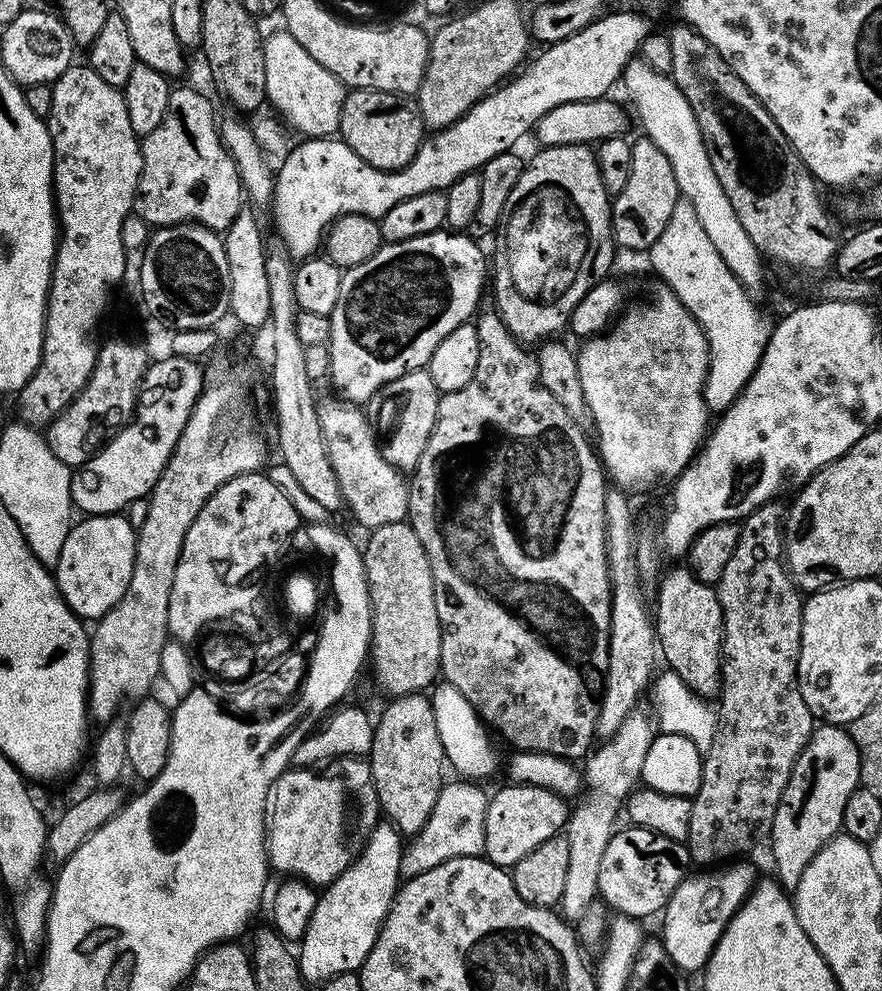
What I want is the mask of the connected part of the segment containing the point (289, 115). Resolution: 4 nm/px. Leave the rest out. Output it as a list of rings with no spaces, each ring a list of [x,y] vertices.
[[[279,31],[263,41],[267,103],[285,121],[288,119],[298,131],[304,132],[300,134],[305,137],[328,138],[339,133],[342,102],[346,95],[345,85],[340,83],[337,76],[330,74],[326,66],[314,62],[314,58],[306,54],[302,46],[298,46],[298,42],[288,31]]]

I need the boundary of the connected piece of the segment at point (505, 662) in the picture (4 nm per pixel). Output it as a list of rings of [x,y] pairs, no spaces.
[[[495,310],[489,312],[481,311],[475,317],[474,323],[478,330],[478,370],[474,370],[474,378],[470,378],[470,382],[466,382],[466,386],[462,386],[462,390],[454,390],[453,392],[445,392],[441,395],[438,402],[438,414],[434,422],[434,430],[430,434],[430,442],[426,442],[426,450],[422,450],[422,458],[418,460],[416,471],[411,473],[410,483],[408,484],[408,513],[407,523],[412,525],[414,534],[418,534],[418,538],[422,541],[422,546],[426,550],[426,558],[430,562],[430,570],[434,578],[434,606],[438,606],[438,622],[442,630],[442,658],[440,659],[440,670],[443,679],[450,686],[454,686],[454,690],[458,690],[458,694],[462,694],[462,698],[466,698],[466,702],[470,702],[470,706],[474,706],[474,710],[480,715],[481,720],[489,729],[496,728],[495,735],[501,736],[504,740],[509,740],[513,745],[513,749],[522,752],[541,752],[542,754],[554,754],[555,756],[564,756],[567,760],[576,762],[581,758],[589,755],[590,749],[593,747],[592,740],[597,739],[596,735],[596,714],[598,711],[597,697],[592,697],[592,692],[599,693],[604,683],[604,677],[608,671],[608,639],[611,634],[611,600],[612,600],[612,582],[611,576],[608,573],[607,562],[607,532],[606,532],[606,498],[607,491],[606,473],[603,464],[601,464],[598,452],[586,437],[585,429],[580,428],[570,418],[570,414],[563,408],[561,402],[554,398],[546,386],[542,384],[539,378],[539,364],[536,361],[535,355],[532,352],[528,353],[523,343],[504,325],[504,319],[500,317],[500,313]]]

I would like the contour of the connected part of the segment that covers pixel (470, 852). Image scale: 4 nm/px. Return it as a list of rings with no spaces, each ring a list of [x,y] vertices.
[[[460,782],[464,784],[445,783],[438,794],[438,802],[434,802],[434,810],[430,810],[430,818],[422,830],[411,837],[404,849],[404,857],[400,863],[401,877],[417,876],[450,858],[459,856],[479,856],[484,851],[484,823],[488,809],[489,793],[483,792],[476,782]]]

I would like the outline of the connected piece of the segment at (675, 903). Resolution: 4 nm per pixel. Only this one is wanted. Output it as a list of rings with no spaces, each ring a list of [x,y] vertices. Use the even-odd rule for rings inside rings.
[[[744,862],[693,871],[677,886],[668,904],[662,909],[664,949],[681,973],[699,973],[707,965],[732,915],[738,911],[757,883],[755,870],[748,864],[740,863]]]

